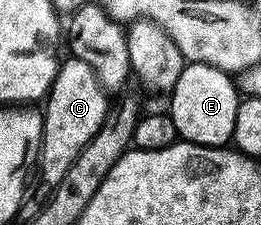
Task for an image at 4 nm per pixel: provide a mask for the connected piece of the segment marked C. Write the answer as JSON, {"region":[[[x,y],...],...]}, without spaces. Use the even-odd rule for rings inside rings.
{"region":[[[66,58],[57,68],[57,76],[43,103],[43,133],[41,134],[41,150],[39,152],[39,171],[41,179],[49,189],[61,184],[67,169],[79,157],[82,149],[99,133],[111,106],[110,96],[102,87],[99,77],[87,65],[87,61]]]}

